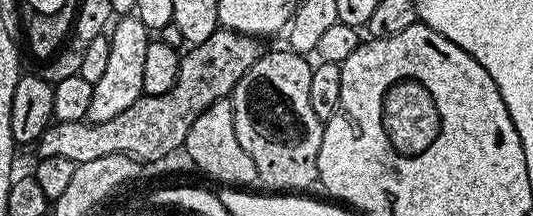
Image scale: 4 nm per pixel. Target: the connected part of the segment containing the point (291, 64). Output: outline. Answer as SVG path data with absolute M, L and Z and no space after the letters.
M288 48L262 53L261 59L237 81L231 95L235 136L243 144L243 152L255 160L260 185L273 192L305 192L318 181L319 144L323 144L325 128L323 120L315 116L315 108L311 108L313 66L309 61L306 55Z

